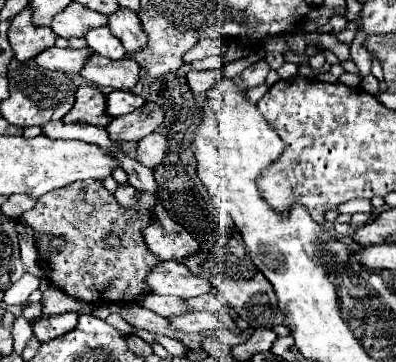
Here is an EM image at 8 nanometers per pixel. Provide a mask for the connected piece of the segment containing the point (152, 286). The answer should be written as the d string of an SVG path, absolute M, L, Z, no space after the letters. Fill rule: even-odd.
M160 262L146 276L146 288L156 294L172 294L178 298L192 298L206 294L212 284L204 278L194 276L182 262Z

